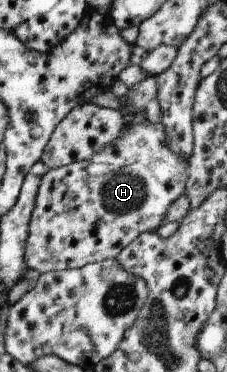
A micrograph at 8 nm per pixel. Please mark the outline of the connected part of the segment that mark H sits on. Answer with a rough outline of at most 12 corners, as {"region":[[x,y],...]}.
{"region":[[159,122],[47,169],[24,264],[114,259],[185,194]]}

